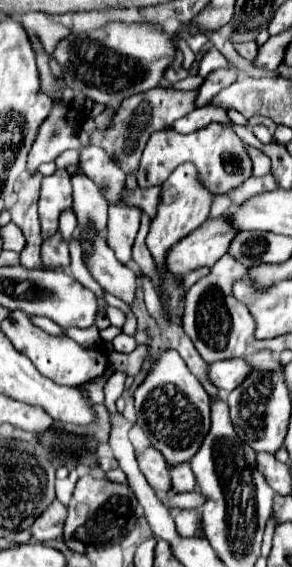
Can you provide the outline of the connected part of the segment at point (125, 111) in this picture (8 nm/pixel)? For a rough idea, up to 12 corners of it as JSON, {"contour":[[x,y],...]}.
{"contour":[[156,89],[128,97],[106,135],[92,117],[82,131],[126,173],[154,131],[196,107],[194,91]]}

